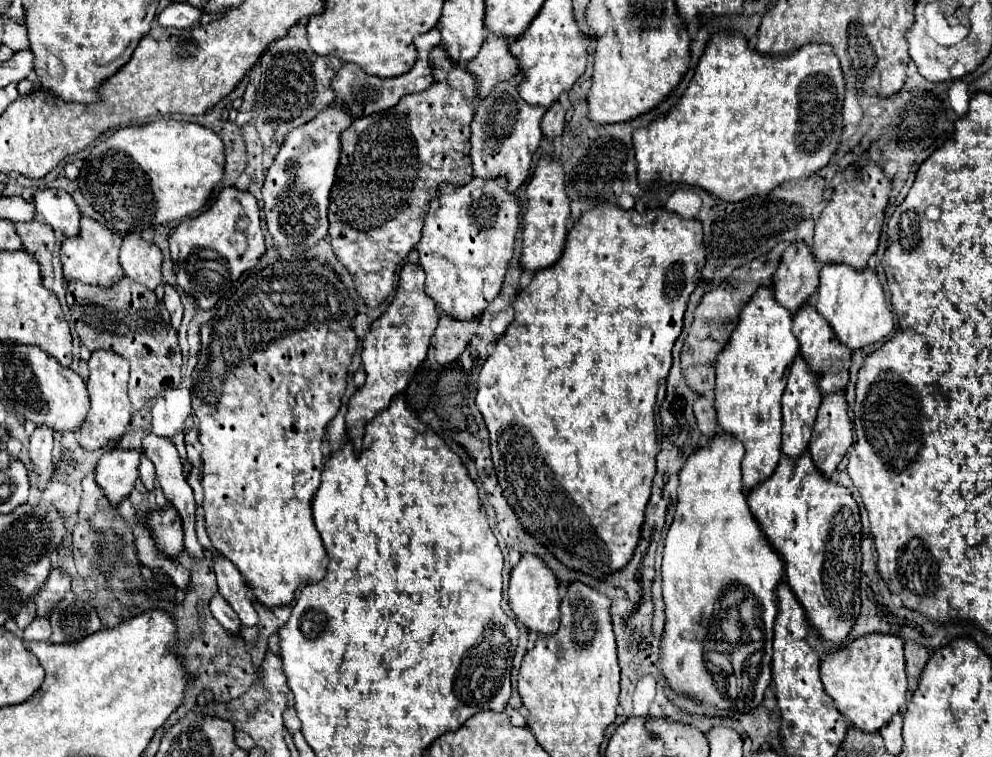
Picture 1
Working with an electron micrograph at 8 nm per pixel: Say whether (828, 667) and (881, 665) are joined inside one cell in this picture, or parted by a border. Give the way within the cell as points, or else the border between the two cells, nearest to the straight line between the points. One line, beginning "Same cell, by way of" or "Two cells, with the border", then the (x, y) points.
Same cell, by way of (864, 686), (880, 674)

